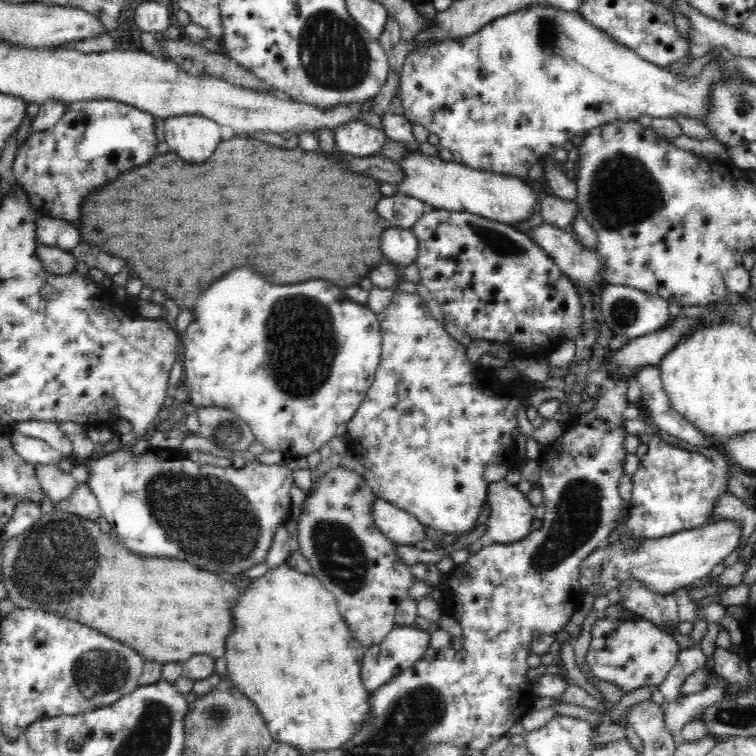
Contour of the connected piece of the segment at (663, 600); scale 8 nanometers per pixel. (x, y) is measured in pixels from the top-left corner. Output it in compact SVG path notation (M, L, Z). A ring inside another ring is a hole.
M626 582L626 584L622 584L618 588L618 593L620 594L619 603L622 604L626 611L633 612L641 619L654 623L659 630L666 632L674 640L673 635L670 634L671 629L678 632L678 625L680 624L680 614L675 595L668 594L668 596L663 596L662 594L655 594L640 582Z

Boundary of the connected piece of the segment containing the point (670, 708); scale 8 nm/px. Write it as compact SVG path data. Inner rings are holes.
M707 686L702 692L683 695L675 702L670 702L664 709L664 727L670 735L681 732L683 726L692 718L698 718L706 708L719 702L724 697L724 688Z

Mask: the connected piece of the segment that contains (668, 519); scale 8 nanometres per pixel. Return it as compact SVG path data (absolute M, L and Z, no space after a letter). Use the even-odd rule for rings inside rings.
M659 436L651 437L648 452L641 458L638 470L631 478L633 491L631 503L628 506L629 519L626 532L629 532L634 539L662 538L701 527L712 516L716 501L729 492L729 478L730 474L726 468L718 468L703 454L680 444L668 444Z

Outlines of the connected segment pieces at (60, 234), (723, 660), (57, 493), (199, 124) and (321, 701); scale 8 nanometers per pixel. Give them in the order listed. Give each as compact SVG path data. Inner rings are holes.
M39 217L36 224L36 244L70 251L80 243L79 230L64 220Z
M717 646L714 653L711 665L716 676L729 684L748 684L752 680L747 659L740 659L739 655Z
M36 465L35 473L42 491L55 504L66 500L81 485L71 473L63 472L57 465Z
M184 114L164 121L166 144L188 164L206 162L222 141L220 126L202 115Z
M286 563L274 569L268 569L260 578L250 580L246 588L242 590L242 596L238 598L234 610L232 610L234 620L234 630L226 642L226 670L223 677L230 679L248 698L254 702L258 708L258 713L266 721L267 727L271 732L272 738L276 742L285 742L295 746L301 754L310 754L316 750L334 750L342 746L360 726L362 722L370 717L369 694L364 691L362 681L360 681L360 666L366 648L360 645L360 642L350 633L349 626L339 614L337 601L329 590L324 589L321 583L310 574L304 575L304 572L298 572L288 567Z

